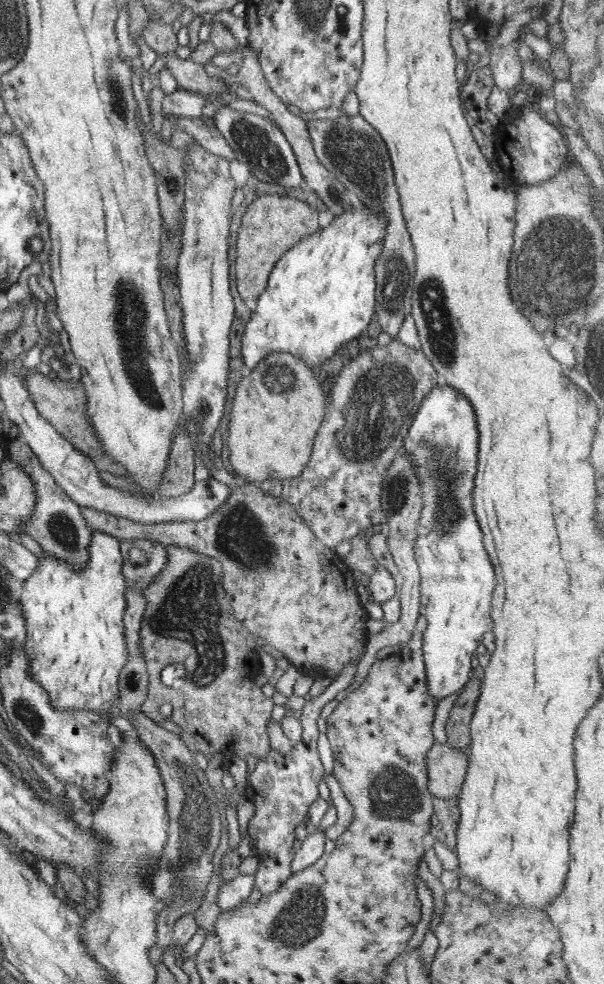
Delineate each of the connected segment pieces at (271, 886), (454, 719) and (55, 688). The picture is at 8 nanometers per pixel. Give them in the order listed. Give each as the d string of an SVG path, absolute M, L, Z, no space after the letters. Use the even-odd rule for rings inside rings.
M356 663L345 665L323 692L304 702L302 713L298 717L301 736L291 751L282 755L270 749L263 758L257 760L253 771L246 776L246 795L253 803L253 816L247 822L245 832L253 838L254 853L259 860L261 859L253 874L251 889L256 889L263 896L268 896L269 893L277 890L277 887L292 874L289 864L295 852L291 847L295 839L294 830L299 824L308 823L307 810L311 803L319 798L317 782L323 779L323 767L316 748L319 731L315 720L321 708L349 686L354 677ZM260 854L265 854L266 858L262 859Z
M471 678L458 693L444 726L446 744L454 750L467 750L470 744L470 720L478 699L479 678Z
M91 529L89 544L87 545L87 562L86 566L82 568L82 571L74 571L70 569L69 565L66 565L65 561L45 553L44 557L37 558L36 569L23 581L21 587L21 594L19 594L19 605L20 610L23 615L26 630L26 639L24 642L24 649L26 650L28 661L30 664L30 674L28 674L32 681L37 682L39 686L42 686L42 689L46 692L49 704L52 706L52 709L57 709L58 711L74 711L79 712L93 712L96 715L99 715L102 719L106 720L106 723L109 726L110 721L115 718L110 714L110 710L116 710L116 702L118 701L118 692L117 692L117 675L119 669L122 667L122 664L126 659L126 650L125 650L125 641L123 636L123 623L122 616L126 607L126 601L124 598L125 593L125 583L123 581L123 575L121 575L121 564L122 557L119 553L118 539L109 536L108 534L97 531L96 529Z

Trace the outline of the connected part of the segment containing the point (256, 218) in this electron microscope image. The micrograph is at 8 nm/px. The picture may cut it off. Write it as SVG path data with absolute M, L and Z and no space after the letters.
M278 195L250 196L240 213L240 226L234 241L235 259L234 269L236 276L236 288L239 296L244 301L249 298L257 298L266 287L270 270L279 257L296 245L303 237L313 234L317 229L317 212L305 201Z

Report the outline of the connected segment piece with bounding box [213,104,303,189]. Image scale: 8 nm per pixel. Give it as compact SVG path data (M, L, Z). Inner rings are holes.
M218 104L218 109L213 114L213 126L228 142L236 160L247 166L252 181L279 184L288 189L299 187L303 178L292 148L273 120L263 119L252 113L237 112L237 110L227 108L226 104Z

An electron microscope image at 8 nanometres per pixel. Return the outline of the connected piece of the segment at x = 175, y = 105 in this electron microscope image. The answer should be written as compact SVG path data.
M177 88L176 91L163 96L161 110L165 117L200 118L201 108L205 106L208 96L195 91Z

